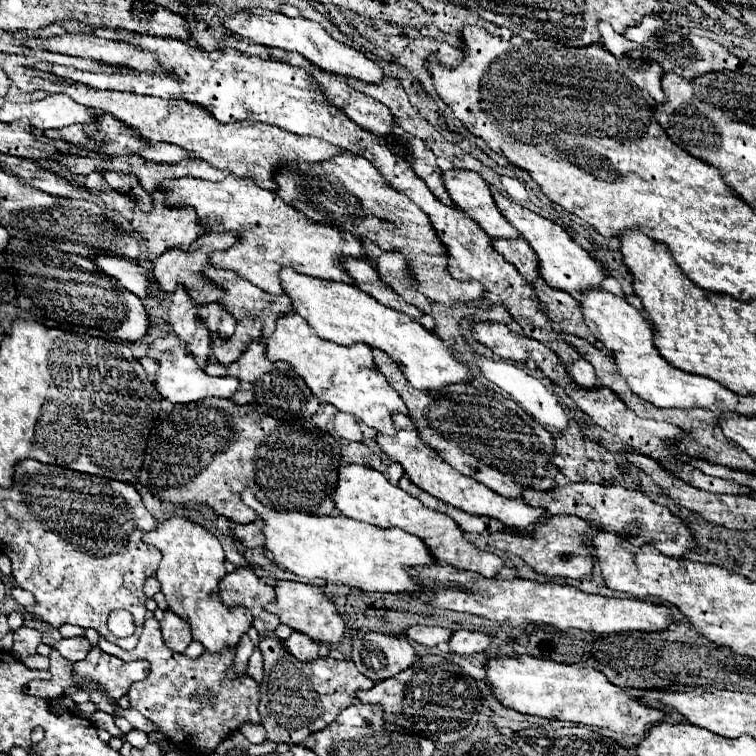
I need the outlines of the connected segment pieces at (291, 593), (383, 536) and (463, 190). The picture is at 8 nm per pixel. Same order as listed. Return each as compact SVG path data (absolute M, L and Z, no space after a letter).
M275 580L273 588L275 588L275 600L267 604L267 610L277 614L283 624L291 626L297 632L309 634L309 638L313 638L321 644L337 644L341 640L345 622L335 606L335 602L319 586L293 582L293 580Z
M243 490L241 498L247 506L251 506L261 520L265 520L265 550L271 552L271 560L277 562L279 568L289 570L297 576L305 578L325 578L333 584L345 584L349 588L359 588L367 592L391 592L391 594L401 594L401 592L419 592L419 590L439 590L439 588L453 588L453 584L445 582L421 582L415 580L409 574L409 568L417 566L431 566L437 560L429 554L429 548L419 542L417 536L411 536L409 532L401 528L377 528L371 524L363 524L353 518L345 516L309 516L303 512L275 512L265 508L257 498L253 496L251 490Z
M453 168L443 172L443 180L451 200L477 224L481 224L491 238L521 238L497 210L491 188L479 174Z

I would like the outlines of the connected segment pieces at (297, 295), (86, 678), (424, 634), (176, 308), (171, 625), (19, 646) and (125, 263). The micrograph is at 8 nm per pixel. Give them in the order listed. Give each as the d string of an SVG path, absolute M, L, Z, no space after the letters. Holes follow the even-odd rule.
M291 268L281 270L281 282L293 302L293 308L309 322L319 338L343 346L355 346L363 342L371 348L387 352L399 364L413 388L441 390L451 384L473 380L473 370L457 356L453 346L445 344L437 334L425 330L419 322L411 320L403 312L383 306L361 288L345 282L309 278Z
M97 646L97 648L93 648L93 650L87 654L85 660L73 664L73 674L75 674L77 682L79 682L77 686L91 692L91 702L95 702L95 708L97 708L97 710L103 710L103 712L107 712L107 714L115 714L115 712L113 712L113 706L111 706L111 700L115 702L115 700L119 700L123 694L127 694L127 690L129 690L129 686L131 686L133 682L145 680L147 674L149 674L149 662L145 662L145 660L123 662L123 660L117 658L117 656L105 654L105 652ZM97 686L101 686L107 694L105 694L105 696L103 696L103 694L97 694Z
M409 626L405 636L423 646L439 646L451 638L451 630L439 626Z
M177 286L171 298L171 306L169 306L169 324L173 332L183 342L187 342L187 350L195 356L199 366L205 368L205 360L211 354L213 338L211 338L209 328L201 324L197 310L199 306L193 302L185 286Z
M167 610L165 620L161 622L161 632L163 632L165 644L173 652L185 652L185 648L193 642L189 622L185 622L181 616L173 614L171 610Z
M21 626L19 630L15 630L15 632L13 632L13 638L15 638L13 656L19 658L19 660L25 660L27 656L35 654L35 652L37 652L37 646L39 646L39 642L41 642L39 630L27 628L27 626Z
M97 256L93 262L99 266L101 272L113 276L119 280L121 286L125 286L129 292L137 294L139 298L149 298L149 274L145 268L141 268L137 262L131 262L127 258L117 256Z

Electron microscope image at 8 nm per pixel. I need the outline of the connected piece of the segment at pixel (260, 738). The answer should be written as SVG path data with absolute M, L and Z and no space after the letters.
M247 724L241 732L247 736L249 742L255 742L255 744L265 742L265 728L263 728L261 724L259 724L259 726L249 726L249 724Z

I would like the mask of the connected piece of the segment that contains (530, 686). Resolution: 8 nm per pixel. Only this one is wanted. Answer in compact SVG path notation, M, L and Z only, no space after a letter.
M501 656L489 660L485 680L503 706L549 720L555 718L573 724L609 728L627 736L645 736L653 724L665 718L665 712L643 706L637 696L629 696L623 688L609 682L603 672L587 664L559 664L533 656Z

